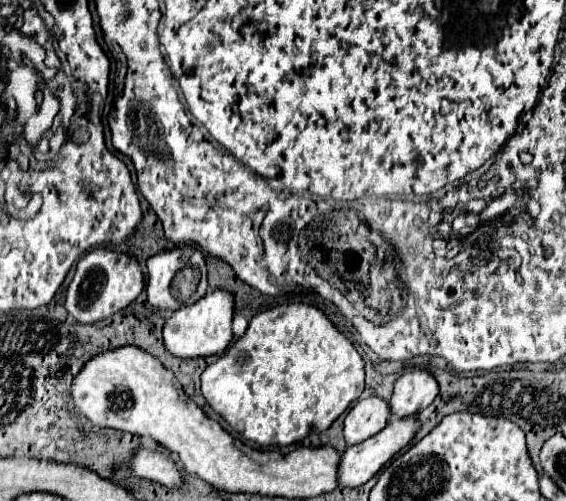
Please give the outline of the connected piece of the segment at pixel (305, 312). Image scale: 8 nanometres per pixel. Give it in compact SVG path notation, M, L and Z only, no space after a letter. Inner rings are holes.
M293 303L257 313L245 335L239 337L201 375L201 393L239 435L261 447L287 447L303 441L311 433L321 433L363 393L363 359L351 341L311 305Z

